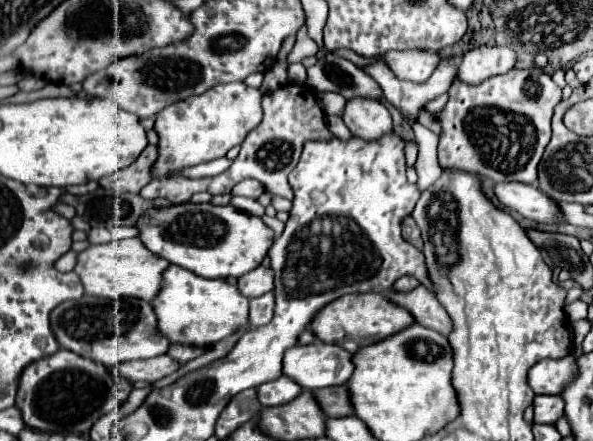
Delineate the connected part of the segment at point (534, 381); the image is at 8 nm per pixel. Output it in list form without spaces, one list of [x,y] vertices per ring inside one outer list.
[[[573,354],[557,360],[541,360],[529,370],[529,386],[535,394],[561,394],[577,378],[577,358]]]

